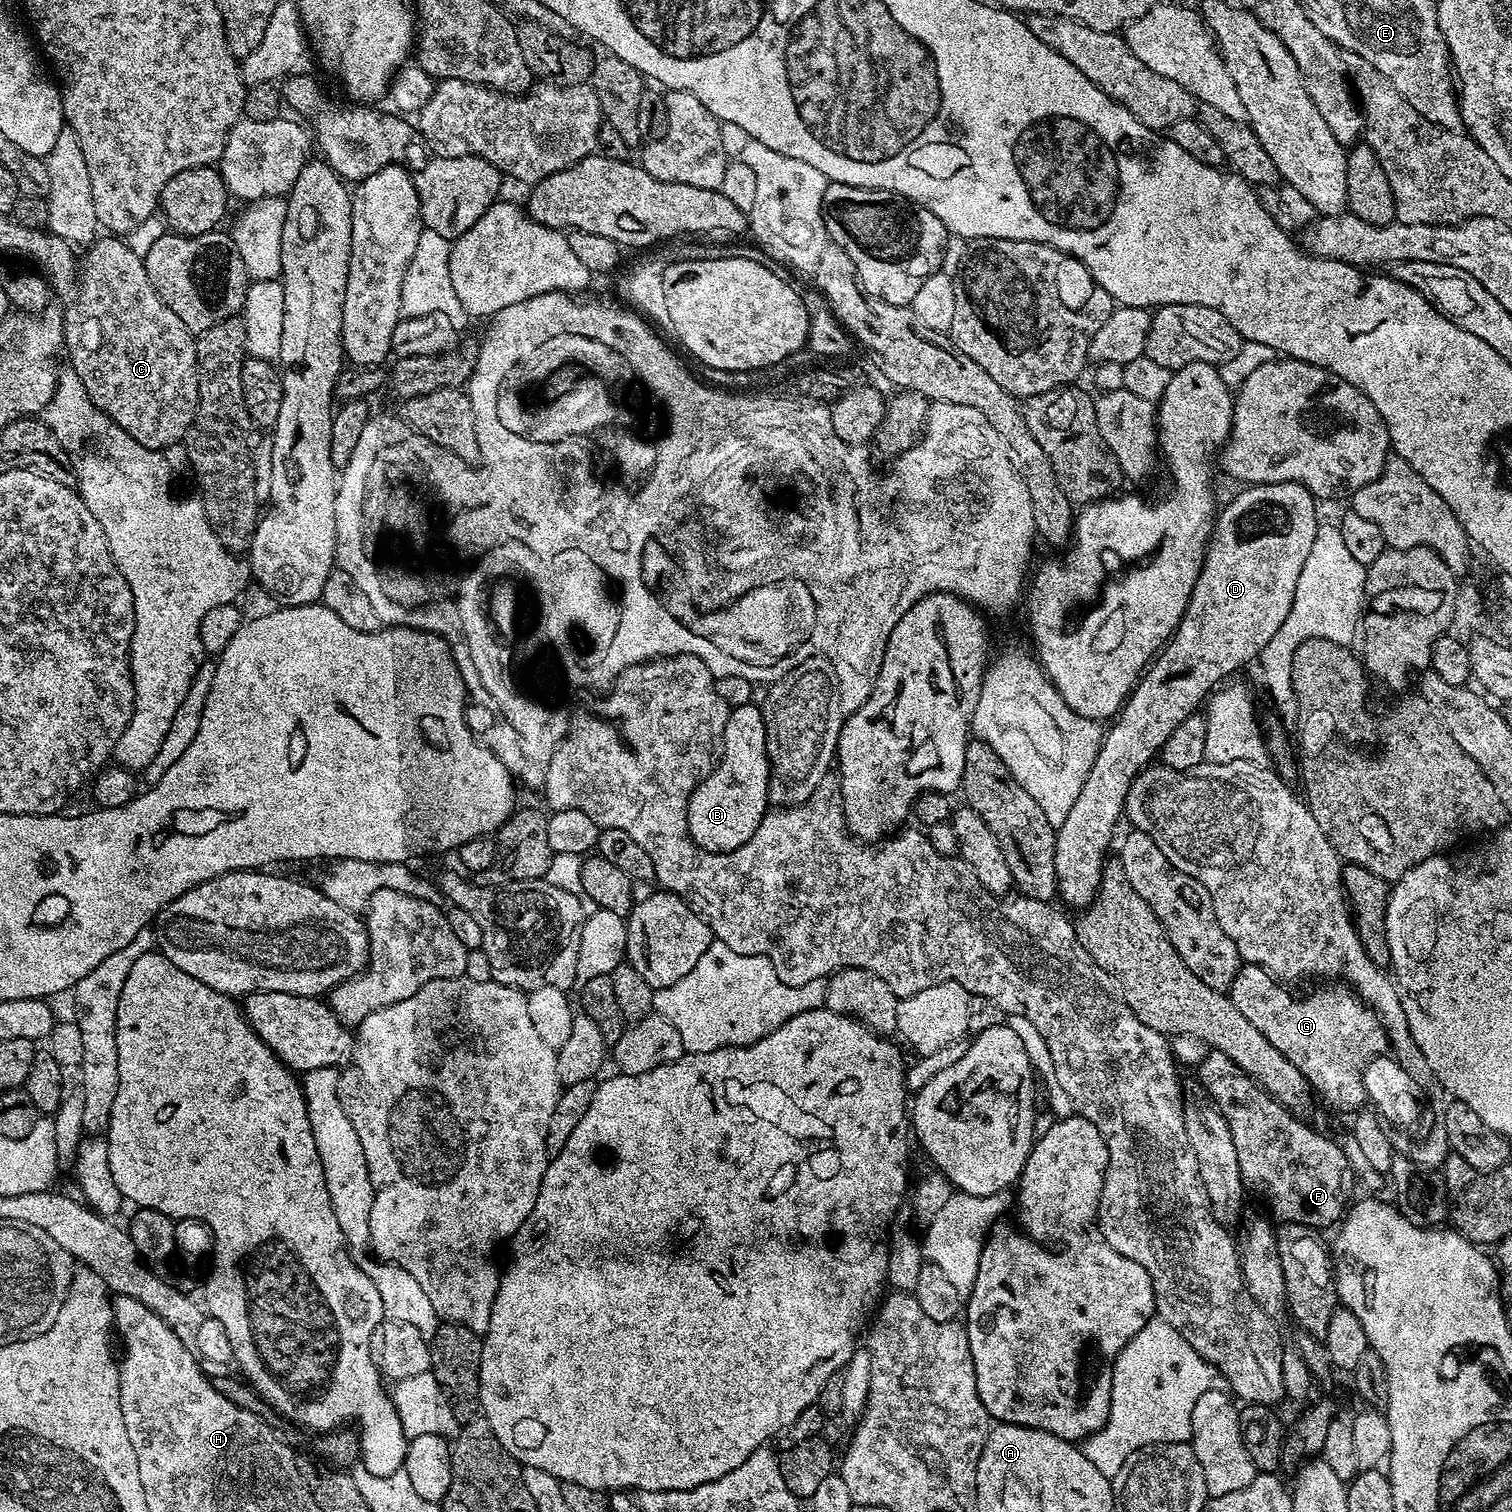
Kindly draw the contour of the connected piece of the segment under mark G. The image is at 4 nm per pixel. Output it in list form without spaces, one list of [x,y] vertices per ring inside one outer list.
[[[1241,963],[1240,972],[1234,978],[1232,987],[1227,989],[1226,995],[1232,999],[1234,1006],[1242,1010],[1242,1015],[1306,1078],[1309,1089],[1316,1092],[1332,1108],[1340,1112],[1355,1113],[1363,1109],[1366,1104],[1364,1091],[1364,1067],[1375,1056],[1383,1056],[1389,1051],[1390,1041],[1384,1023],[1380,1021],[1380,1013],[1364,1003],[1353,989],[1343,983],[1336,982],[1333,988],[1316,988],[1308,992],[1299,1000],[1292,992],[1287,992],[1285,985],[1272,976],[1265,968],[1257,964]]]

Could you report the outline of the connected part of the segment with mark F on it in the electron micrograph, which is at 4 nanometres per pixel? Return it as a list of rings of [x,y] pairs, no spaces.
[[[1209,1051],[1207,1055],[1208,1057],[1200,1064],[1198,1079],[1201,1089],[1206,1093],[1208,1099],[1216,1105],[1216,1108],[1222,1114],[1222,1118],[1226,1120],[1226,1126],[1230,1128],[1230,1138],[1234,1140],[1234,1150],[1238,1152],[1238,1170],[1242,1170],[1245,1189],[1252,1191],[1253,1188],[1256,1192],[1264,1192],[1264,1200],[1268,1203],[1269,1210],[1277,1216],[1277,1221],[1301,1224],[1313,1230],[1321,1230],[1320,1228],[1328,1227],[1331,1229],[1333,1226],[1339,1225],[1342,1217],[1345,1215],[1346,1209],[1349,1207],[1350,1199],[1348,1200],[1348,1195],[1352,1192],[1352,1180],[1354,1181],[1354,1173],[1352,1167],[1348,1164],[1348,1159],[1346,1158],[1343,1147],[1341,1147],[1339,1143],[1335,1144],[1330,1137],[1323,1136],[1320,1132],[1315,1132],[1310,1125],[1303,1124],[1303,1122],[1296,1117],[1299,1115],[1293,1114],[1289,1109],[1285,1108],[1283,1104],[1278,1103],[1269,1092],[1264,1091],[1256,1081],[1251,1080],[1237,1064],[1230,1062],[1230,1058],[1226,1058],[1226,1054]]]

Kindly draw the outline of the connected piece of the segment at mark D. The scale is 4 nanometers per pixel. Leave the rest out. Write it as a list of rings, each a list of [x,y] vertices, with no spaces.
[[[1278,482],[1277,484],[1254,484],[1245,487],[1244,492],[1240,492],[1228,505],[1219,509],[1216,523],[1212,525],[1212,536],[1208,540],[1208,553],[1204,555],[1204,565],[1198,576],[1198,582],[1194,586],[1194,590],[1190,594],[1190,602],[1186,606],[1186,610],[1182,614],[1180,624],[1176,631],[1172,633],[1168,643],[1160,649],[1158,655],[1148,665],[1143,676],[1136,681],[1136,687],[1129,694],[1128,699],[1124,702],[1124,707],[1116,713],[1111,721],[1112,729],[1103,736],[1096,748],[1096,757],[1094,758],[1094,766],[1090,766],[1090,774],[1086,774],[1086,778],[1082,782],[1082,790],[1078,790],[1078,798],[1074,802],[1074,806],[1070,806],[1070,815],[1066,817],[1066,822],[1062,822],[1062,826],[1056,829],[1056,853],[1054,854],[1054,866],[1056,867],[1056,887],[1058,889],[1059,899],[1065,900],[1070,907],[1075,910],[1083,910],[1092,903],[1096,897],[1096,890],[1099,888],[1106,861],[1109,859],[1108,847],[1112,844],[1112,835],[1116,832],[1116,823],[1120,820],[1120,815],[1123,817],[1126,812],[1128,803],[1128,795],[1132,789],[1134,778],[1138,778],[1138,774],[1143,772],[1145,768],[1153,763],[1152,760],[1161,755],[1166,738],[1170,738],[1170,734],[1174,734],[1174,730],[1178,730],[1178,726],[1182,726],[1182,722],[1186,722],[1188,716],[1193,715],[1197,711],[1196,708],[1205,703],[1211,697],[1214,689],[1217,686],[1223,685],[1227,676],[1235,674],[1239,668],[1244,668],[1248,663],[1255,661],[1260,655],[1260,651],[1266,646],[1266,642],[1270,642],[1270,638],[1274,638],[1274,634],[1278,634],[1278,629],[1281,628],[1282,622],[1286,622],[1286,614],[1290,614],[1290,606],[1294,602],[1294,586],[1298,586],[1298,574],[1302,574],[1302,565],[1306,563],[1306,557],[1310,554],[1310,546],[1314,546],[1314,538],[1316,537],[1316,529],[1318,527],[1318,519],[1316,520],[1316,504],[1318,505],[1317,497],[1312,495],[1310,490],[1306,490],[1306,486],[1302,486],[1298,482]]]

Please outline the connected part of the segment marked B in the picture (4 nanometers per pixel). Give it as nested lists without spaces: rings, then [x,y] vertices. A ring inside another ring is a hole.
[[[759,703],[743,704],[731,709],[726,718],[724,737],[720,739],[718,763],[712,773],[692,791],[688,799],[688,833],[694,843],[707,852],[738,850],[758,830],[770,811],[768,802],[768,751],[766,750],[766,722]]]

